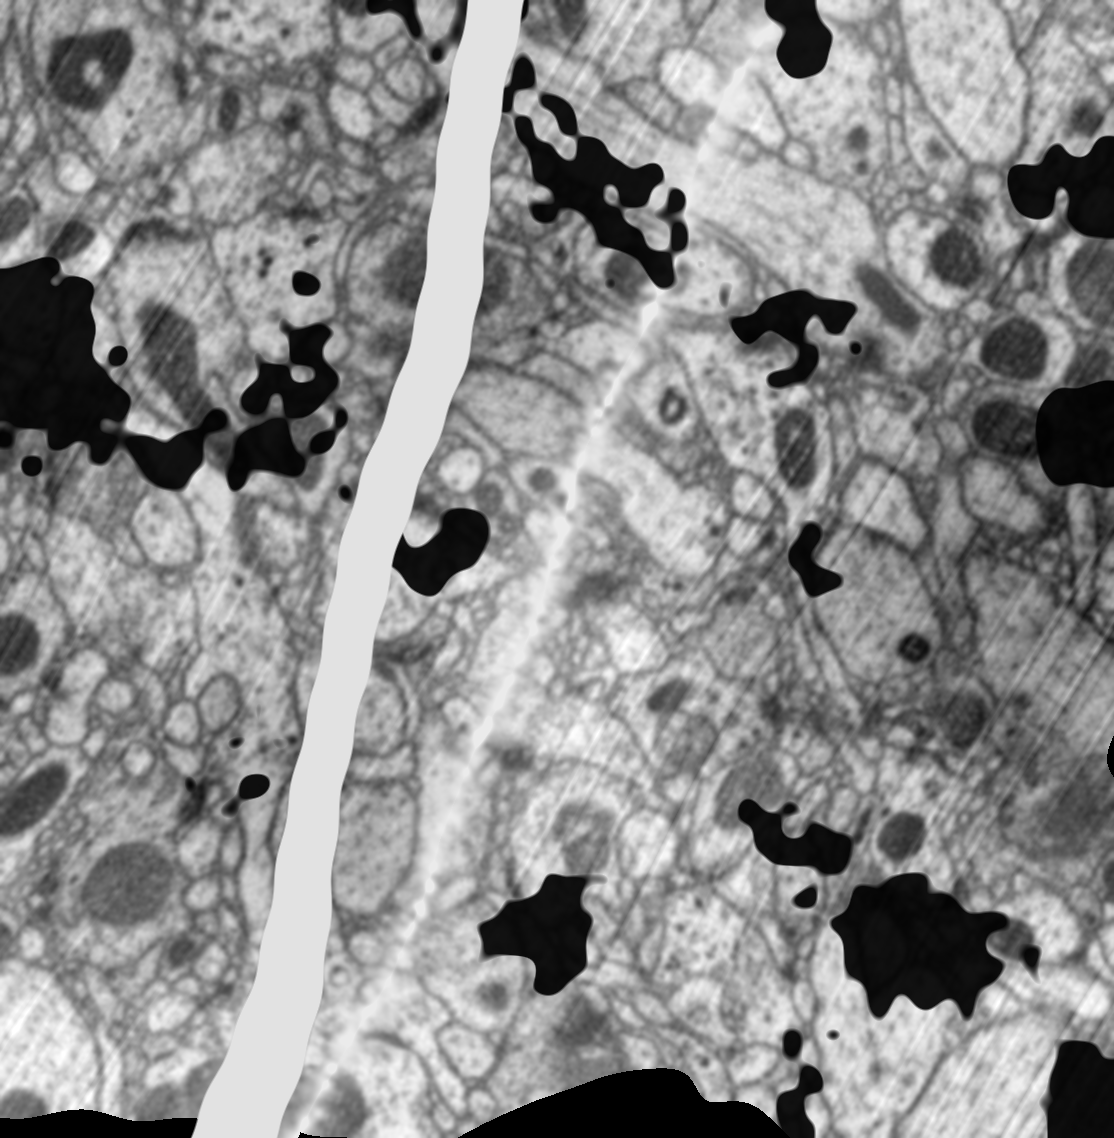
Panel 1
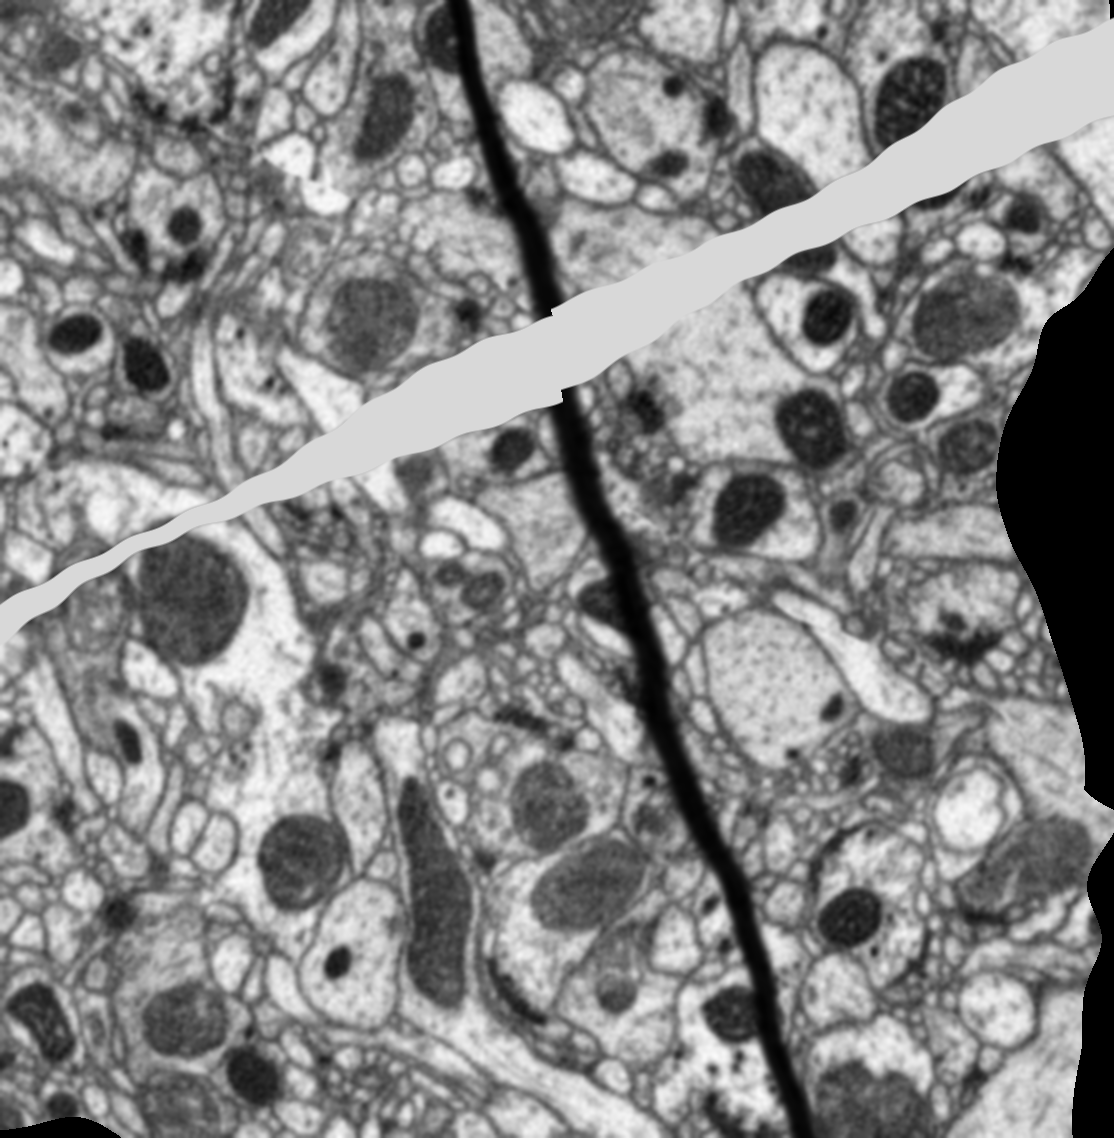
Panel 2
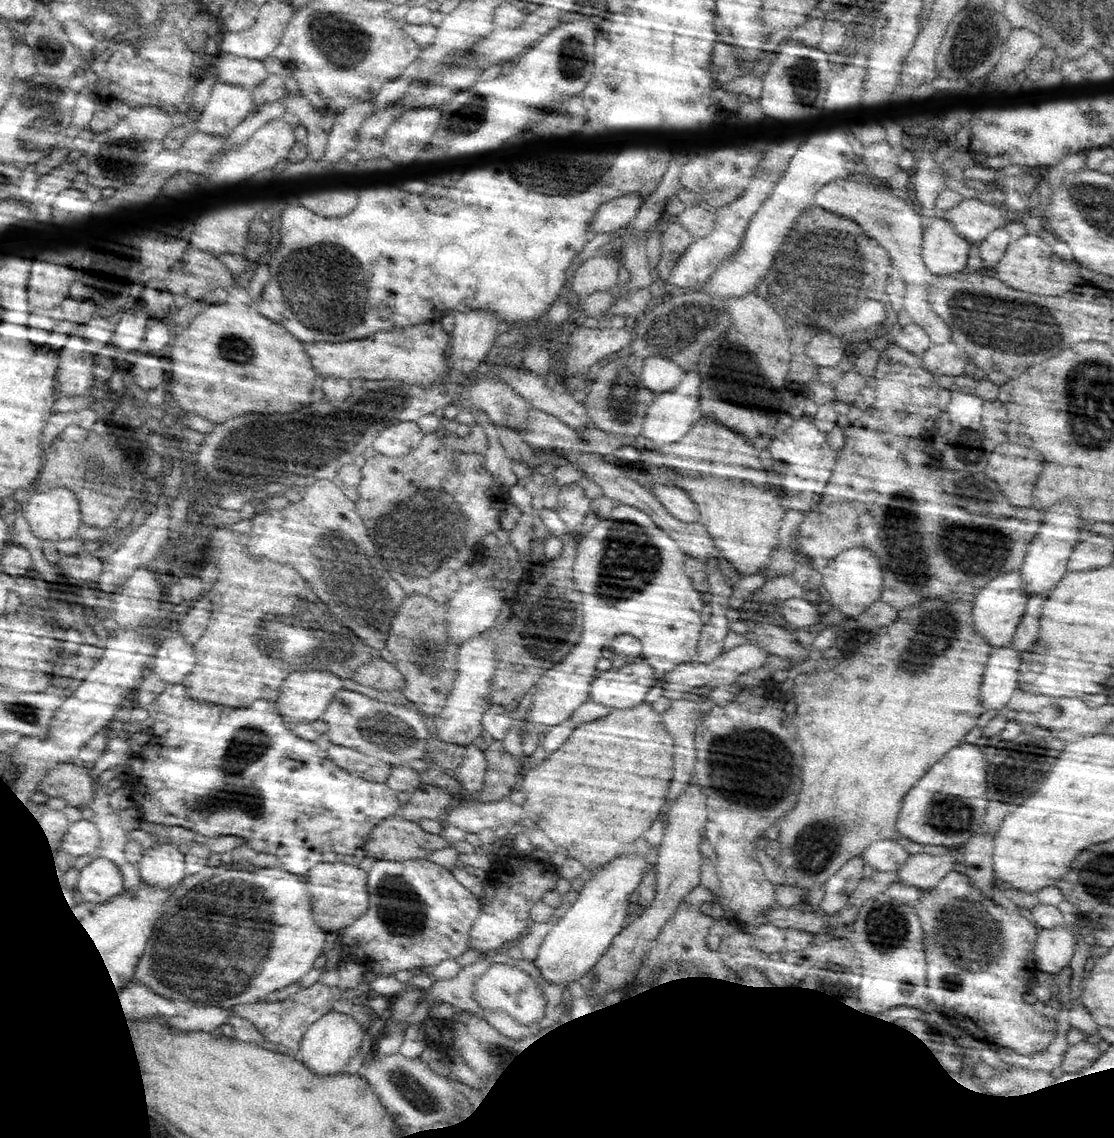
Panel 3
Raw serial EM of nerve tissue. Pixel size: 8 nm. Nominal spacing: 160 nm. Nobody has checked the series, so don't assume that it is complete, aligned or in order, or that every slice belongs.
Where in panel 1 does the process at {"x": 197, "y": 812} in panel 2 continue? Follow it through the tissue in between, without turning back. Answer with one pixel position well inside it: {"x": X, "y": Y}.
{"x": 180, "y": 722}

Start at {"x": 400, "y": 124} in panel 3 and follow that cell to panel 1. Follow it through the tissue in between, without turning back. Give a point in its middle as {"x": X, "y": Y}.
{"x": 66, "y": 718}

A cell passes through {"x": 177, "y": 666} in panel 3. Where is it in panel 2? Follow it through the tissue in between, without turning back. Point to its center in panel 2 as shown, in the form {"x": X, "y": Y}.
{"x": 609, "y": 1073}

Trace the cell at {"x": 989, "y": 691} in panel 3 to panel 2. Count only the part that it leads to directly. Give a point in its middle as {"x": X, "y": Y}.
{"x": 654, "y": 199}

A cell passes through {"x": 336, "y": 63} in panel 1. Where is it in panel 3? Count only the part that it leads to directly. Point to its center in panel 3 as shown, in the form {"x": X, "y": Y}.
{"x": 973, "y": 219}

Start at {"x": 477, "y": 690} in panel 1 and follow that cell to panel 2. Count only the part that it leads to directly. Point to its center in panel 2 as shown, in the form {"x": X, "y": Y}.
{"x": 552, "y": 798}

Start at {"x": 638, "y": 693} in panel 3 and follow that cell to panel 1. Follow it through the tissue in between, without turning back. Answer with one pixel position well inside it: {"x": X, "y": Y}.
{"x": 748, "y": 498}

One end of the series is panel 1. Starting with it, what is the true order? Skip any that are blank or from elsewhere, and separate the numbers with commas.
1, 2, 3

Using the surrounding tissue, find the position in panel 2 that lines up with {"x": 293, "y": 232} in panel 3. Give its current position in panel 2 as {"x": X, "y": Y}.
{"x": 240, "y": 892}

